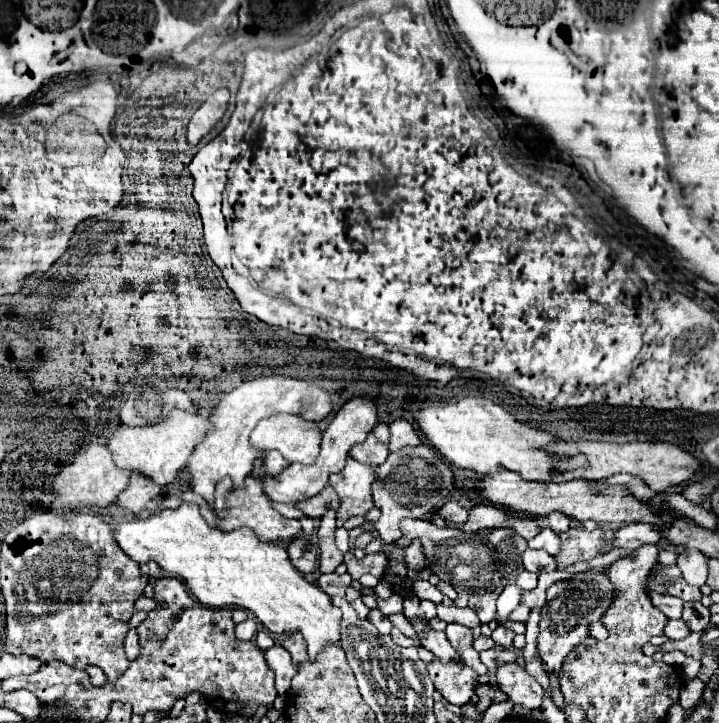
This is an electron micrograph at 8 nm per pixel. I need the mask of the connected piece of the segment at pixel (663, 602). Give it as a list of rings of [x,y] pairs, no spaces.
[[[651,591],[649,597],[651,597],[653,605],[657,609],[661,609],[667,619],[681,619],[681,609],[683,609],[681,599],[671,597],[671,595],[663,595],[663,593],[657,593],[657,591]]]

